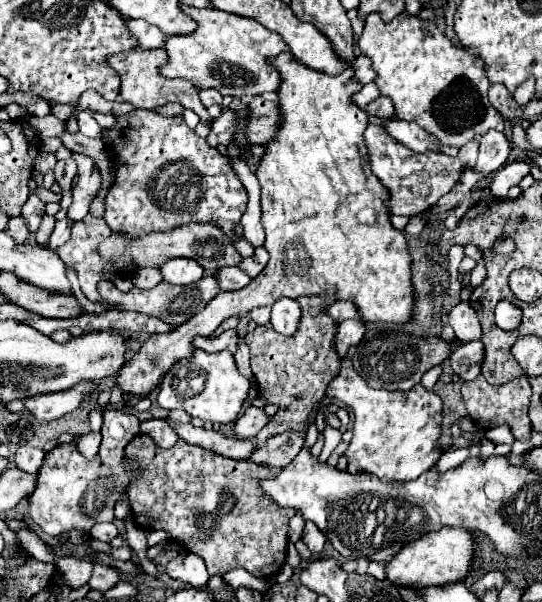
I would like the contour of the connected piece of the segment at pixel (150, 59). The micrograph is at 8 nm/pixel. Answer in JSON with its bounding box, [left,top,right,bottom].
[107,48,209,120]

